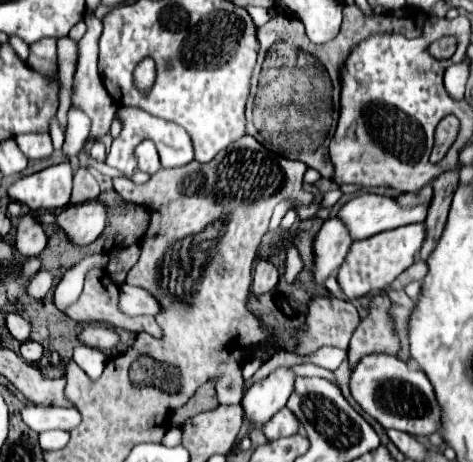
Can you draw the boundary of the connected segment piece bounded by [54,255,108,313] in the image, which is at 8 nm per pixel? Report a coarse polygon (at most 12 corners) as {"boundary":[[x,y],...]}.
{"boundary":[[92,255],[74,265],[58,283],[56,307],[66,309],[80,297],[84,275],[104,269],[106,255]]}

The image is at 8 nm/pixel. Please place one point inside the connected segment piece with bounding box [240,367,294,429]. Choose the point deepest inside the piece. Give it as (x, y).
(261, 401)

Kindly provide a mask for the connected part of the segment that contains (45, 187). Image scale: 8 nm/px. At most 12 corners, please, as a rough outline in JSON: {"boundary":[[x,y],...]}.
{"boundary":[[70,163],[20,177],[8,191],[32,211],[68,205]]}

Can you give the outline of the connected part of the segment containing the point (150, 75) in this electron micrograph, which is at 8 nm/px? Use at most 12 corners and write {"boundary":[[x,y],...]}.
{"boundary":[[142,59],[134,69],[134,85],[148,92],[155,81],[155,63]]}

